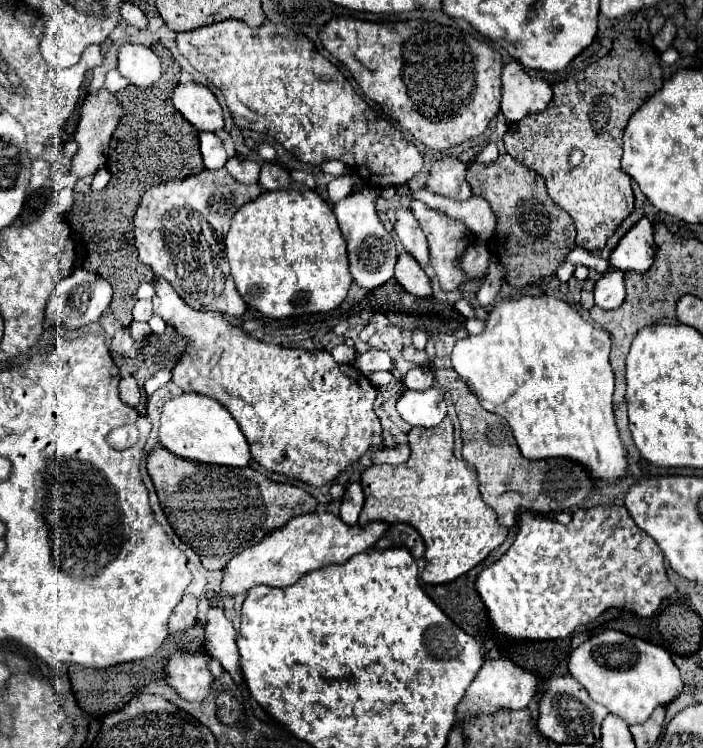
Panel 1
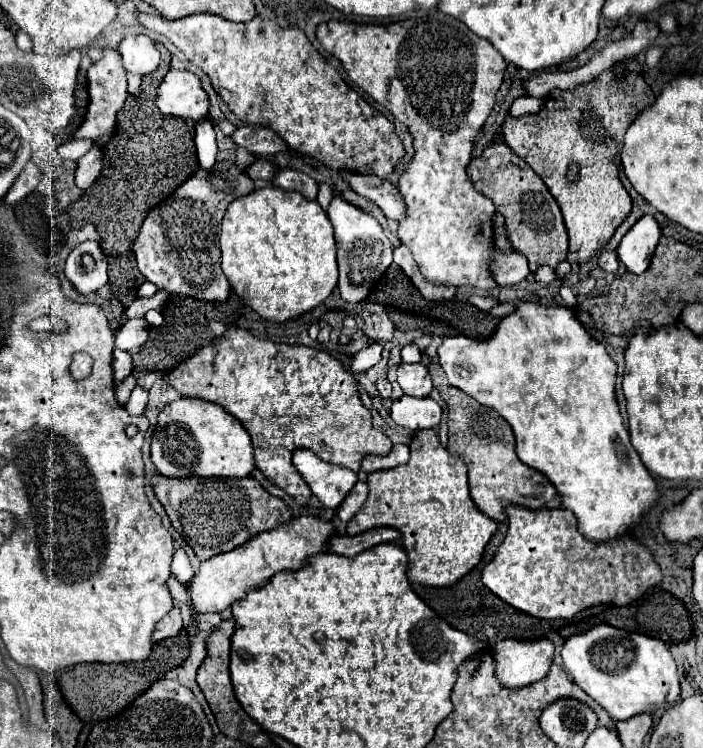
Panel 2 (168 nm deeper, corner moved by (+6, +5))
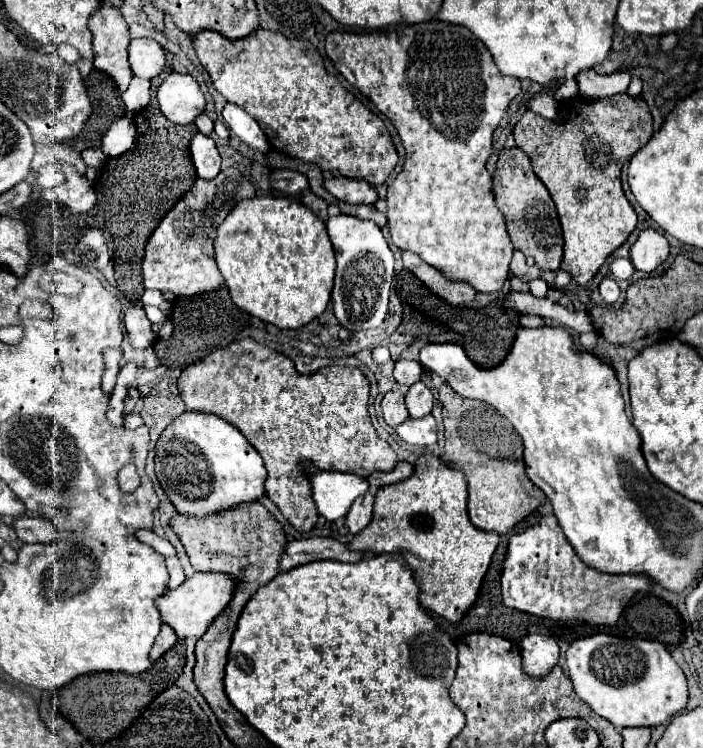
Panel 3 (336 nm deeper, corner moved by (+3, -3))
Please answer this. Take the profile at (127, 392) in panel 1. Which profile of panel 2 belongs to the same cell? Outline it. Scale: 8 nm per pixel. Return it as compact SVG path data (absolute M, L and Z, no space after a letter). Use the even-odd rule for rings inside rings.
M128 375L124 381L116 383L116 399L118 399L120 405L128 403L128 397L130 397L134 387L136 387L136 377L134 375Z

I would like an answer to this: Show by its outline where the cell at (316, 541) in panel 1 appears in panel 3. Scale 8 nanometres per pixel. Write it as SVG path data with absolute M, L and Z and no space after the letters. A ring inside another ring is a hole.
M195 573L191 579L185 579L177 589L171 589L157 597L157 609L161 613L161 621L169 625L179 639L195 637L199 639L209 623L225 609L225 603L233 597L233 579L217 573Z

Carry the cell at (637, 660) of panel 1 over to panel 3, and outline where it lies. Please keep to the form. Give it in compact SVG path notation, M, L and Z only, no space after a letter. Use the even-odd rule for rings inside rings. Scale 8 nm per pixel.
M597 633L569 645L567 667L575 693L617 729L661 725L687 705L687 679L659 641L623 641Z

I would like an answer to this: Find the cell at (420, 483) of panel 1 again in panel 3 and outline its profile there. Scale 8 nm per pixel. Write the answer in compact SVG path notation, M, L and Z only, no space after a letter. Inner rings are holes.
M425 453L417 459L415 471L409 479L381 487L375 495L375 511L369 527L357 535L357 547L361 553L401 553L411 567L415 575L415 583L419 585L419 603L437 613L439 617L445 617L451 623L457 623L465 617L465 613L471 609L471 605L477 599L477 593L481 589L481 581L489 569L491 557L499 545L497 533L479 531L471 525L467 517L467 479L461 475L461 471L449 469L441 457L433 453Z

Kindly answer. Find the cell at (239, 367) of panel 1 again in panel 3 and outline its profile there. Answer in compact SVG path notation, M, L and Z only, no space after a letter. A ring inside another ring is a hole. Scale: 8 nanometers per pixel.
M253 339L237 341L225 349L209 353L205 359L189 365L179 377L179 395L187 411L201 411L217 415L237 427L247 441L257 449L267 467L265 493L279 507L283 517L301 533L313 529L319 519L313 503L313 491L309 475L303 463L309 461L317 469L353 473L369 477L375 471L391 471L397 463L397 453L387 441L379 439L367 411L369 381L359 367L351 365L329 365L321 367L311 375L297 373L293 361L269 347L255 343Z

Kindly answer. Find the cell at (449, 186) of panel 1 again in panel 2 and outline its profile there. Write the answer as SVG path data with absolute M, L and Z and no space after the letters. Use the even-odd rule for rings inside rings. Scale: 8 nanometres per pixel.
M438 11L422 21L408 19L388 27L326 21L318 25L316 35L320 45L340 59L348 77L402 121L414 137L416 155L398 185L406 201L406 221L400 223L398 235L412 251L422 275L432 285L494 289L488 259L494 243L490 215L496 209L472 187L466 165L472 139L494 107L506 69L504 57L462 21ZM426 121L438 121L438 127Z

